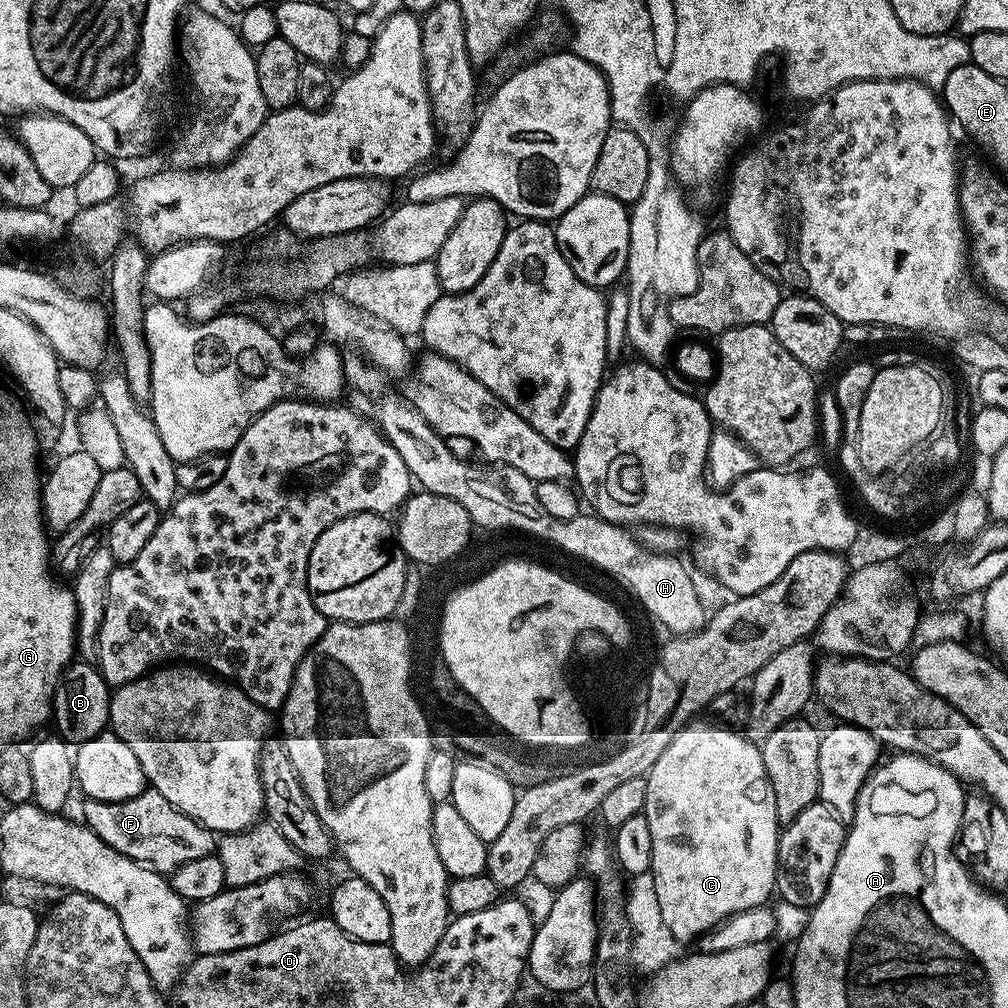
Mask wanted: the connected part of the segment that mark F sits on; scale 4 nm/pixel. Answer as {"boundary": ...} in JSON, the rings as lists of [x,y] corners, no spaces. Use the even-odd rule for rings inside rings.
{"boundary":[[[145,790],[138,794],[138,798],[122,802],[85,799],[83,803],[83,823],[98,834],[106,846],[161,874],[171,874],[178,866],[194,862],[194,858],[206,858],[217,851],[217,837],[206,826],[182,814],[182,810],[166,802],[166,798],[155,790]]]}

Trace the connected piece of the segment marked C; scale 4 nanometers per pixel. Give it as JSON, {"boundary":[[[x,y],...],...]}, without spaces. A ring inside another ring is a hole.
{"boundary":[[[689,722],[678,734],[674,734],[674,742],[662,750],[658,762],[646,777],[646,802],[642,815],[650,822],[650,846],[652,847],[652,874],[655,893],[658,894],[659,909],[662,910],[663,921],[674,938],[681,942],[699,941],[722,923],[726,918],[738,914],[742,910],[750,910],[759,904],[768,904],[776,892],[776,848],[780,845],[782,825],[776,821],[774,810],[774,790],[768,781],[768,775],[762,762],[760,744],[748,739],[747,735],[731,732],[728,728],[719,728],[716,724],[696,724]]]}

